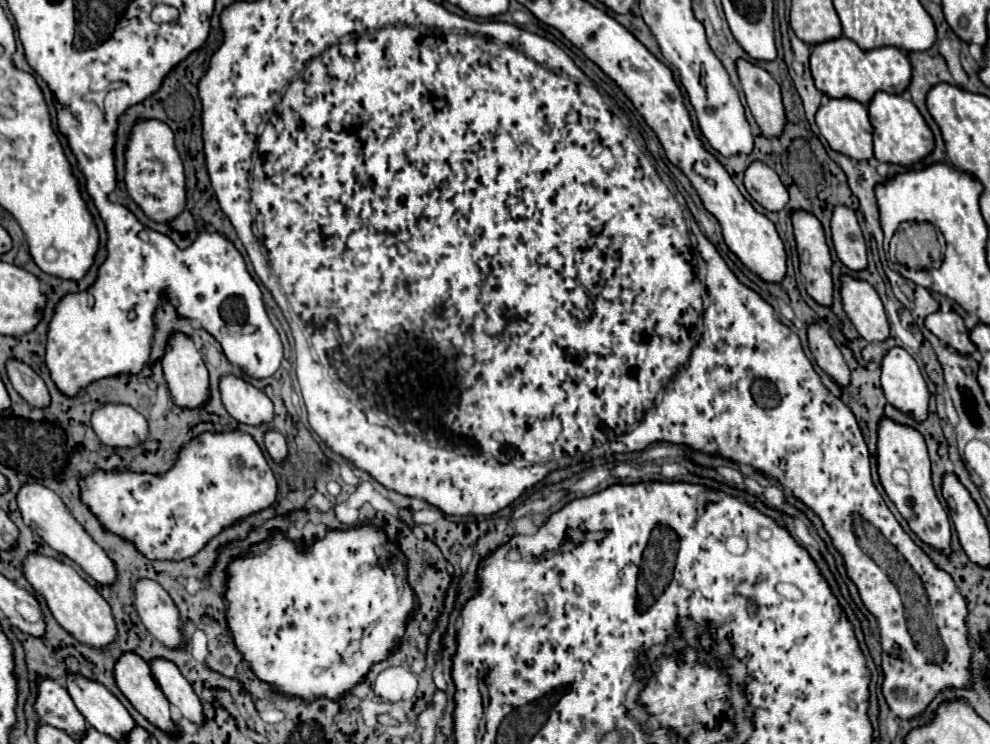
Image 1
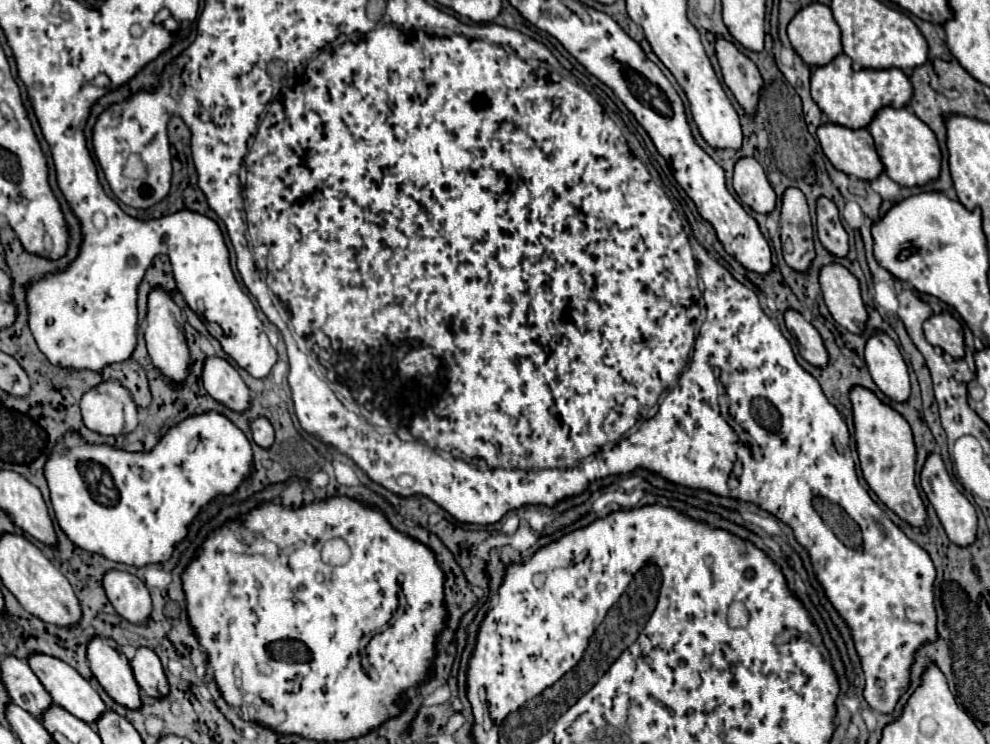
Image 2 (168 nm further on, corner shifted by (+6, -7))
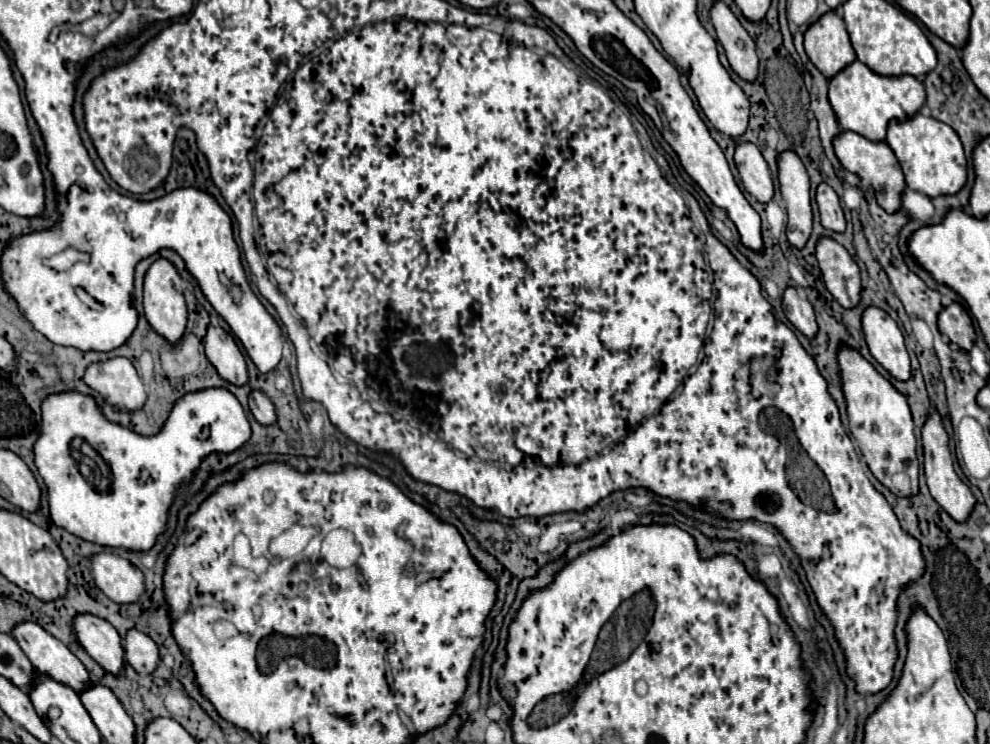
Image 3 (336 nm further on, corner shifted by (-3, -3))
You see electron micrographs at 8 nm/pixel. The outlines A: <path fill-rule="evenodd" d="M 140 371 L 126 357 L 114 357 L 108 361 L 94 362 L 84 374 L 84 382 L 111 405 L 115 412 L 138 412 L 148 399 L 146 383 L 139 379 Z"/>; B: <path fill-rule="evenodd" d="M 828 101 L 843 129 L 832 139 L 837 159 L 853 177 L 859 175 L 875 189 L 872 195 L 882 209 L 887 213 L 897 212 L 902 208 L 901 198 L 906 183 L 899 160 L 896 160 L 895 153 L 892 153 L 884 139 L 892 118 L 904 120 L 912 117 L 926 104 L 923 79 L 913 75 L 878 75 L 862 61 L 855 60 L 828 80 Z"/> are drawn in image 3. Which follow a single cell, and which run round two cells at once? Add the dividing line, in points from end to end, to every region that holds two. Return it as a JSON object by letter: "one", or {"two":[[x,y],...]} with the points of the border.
{"A":"one","B":{"two":[[843,130],[853,130],[871,140],[883,140]]}}

